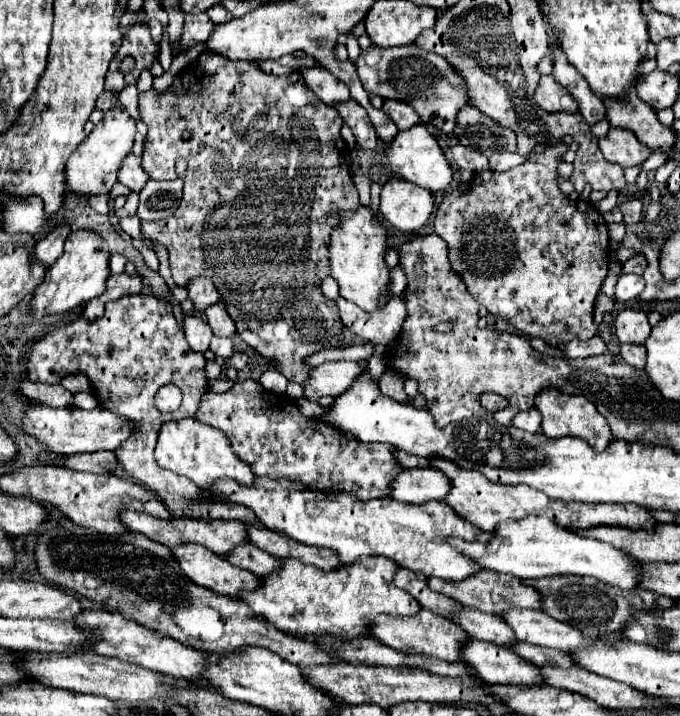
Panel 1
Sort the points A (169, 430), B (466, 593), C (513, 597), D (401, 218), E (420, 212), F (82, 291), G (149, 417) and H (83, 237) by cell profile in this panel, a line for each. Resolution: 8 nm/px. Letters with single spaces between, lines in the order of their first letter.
A
B C
D E
F H
G

